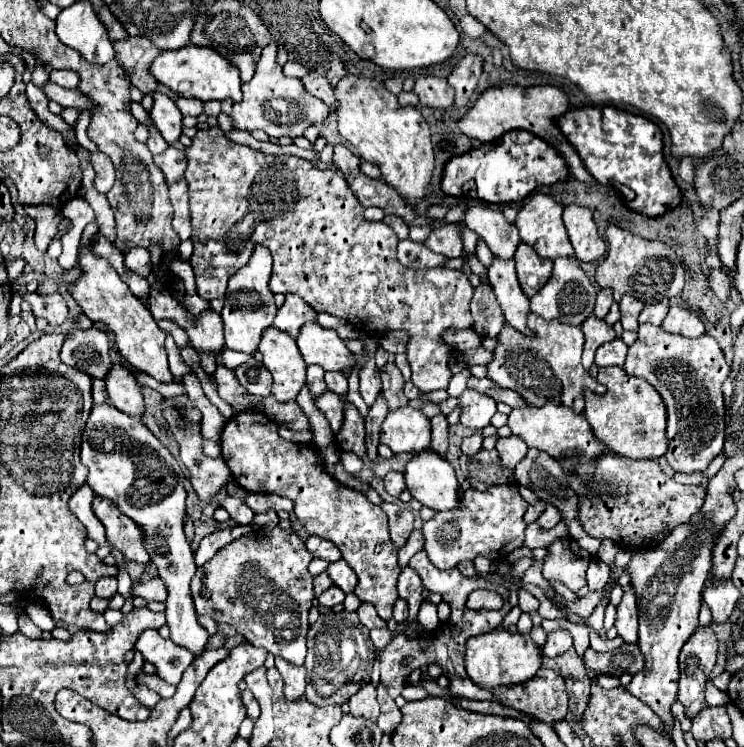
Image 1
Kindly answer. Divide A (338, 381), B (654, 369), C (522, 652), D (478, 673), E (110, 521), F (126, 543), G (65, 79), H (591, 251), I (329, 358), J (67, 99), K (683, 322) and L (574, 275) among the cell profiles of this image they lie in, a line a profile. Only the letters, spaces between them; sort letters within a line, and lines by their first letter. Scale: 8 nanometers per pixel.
A
B
C D
E F
G
H
I
J
K
L

